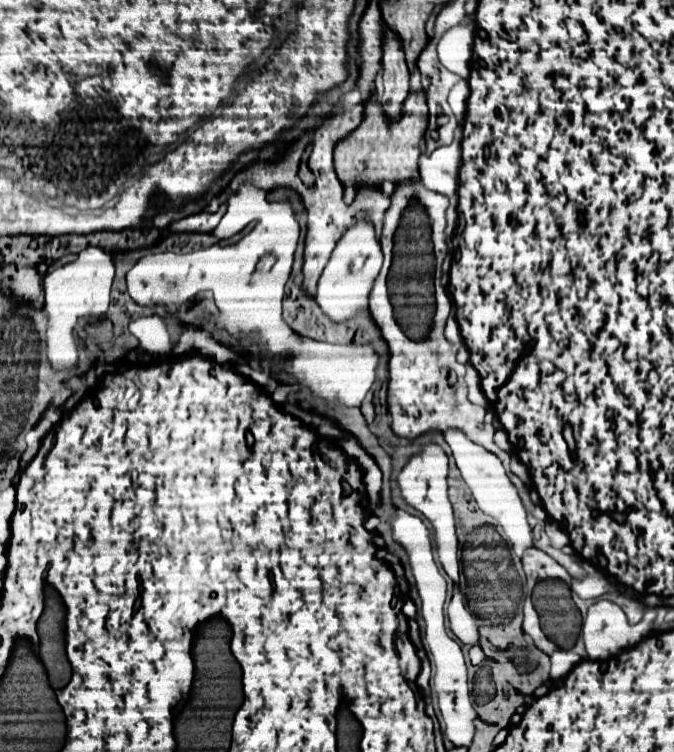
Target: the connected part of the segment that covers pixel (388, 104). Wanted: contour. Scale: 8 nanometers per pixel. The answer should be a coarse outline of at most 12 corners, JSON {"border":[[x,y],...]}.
{"border":[[388,29],[382,57],[388,117],[400,117],[410,75],[398,37]]}

